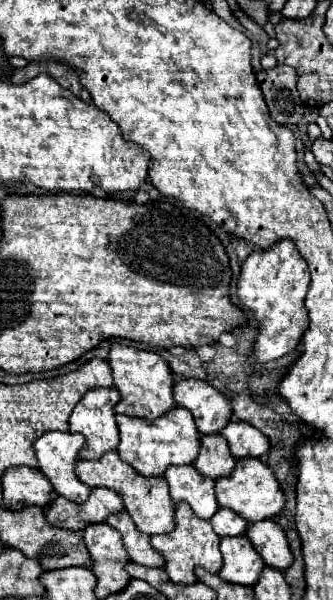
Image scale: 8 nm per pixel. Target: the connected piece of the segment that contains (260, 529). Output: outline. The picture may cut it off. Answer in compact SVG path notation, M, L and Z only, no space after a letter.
M267 519L249 523L245 535L251 539L257 553L263 557L265 565L275 567L279 571L285 571L287 567L293 565L293 553L289 549L285 531L275 521Z

